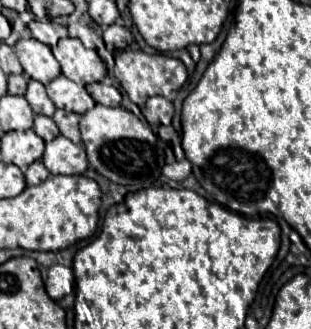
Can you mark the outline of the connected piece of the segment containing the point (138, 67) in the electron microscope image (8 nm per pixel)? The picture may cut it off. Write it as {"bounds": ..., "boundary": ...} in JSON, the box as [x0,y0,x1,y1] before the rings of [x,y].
{"bounds":[114,48,187,106],"boundary":[[[126,48],[115,54],[114,76],[121,82],[121,88],[127,96],[137,104],[143,106],[149,96],[169,96],[173,90],[179,90],[187,80],[187,70],[181,60],[163,54],[145,54],[140,49]]]}

